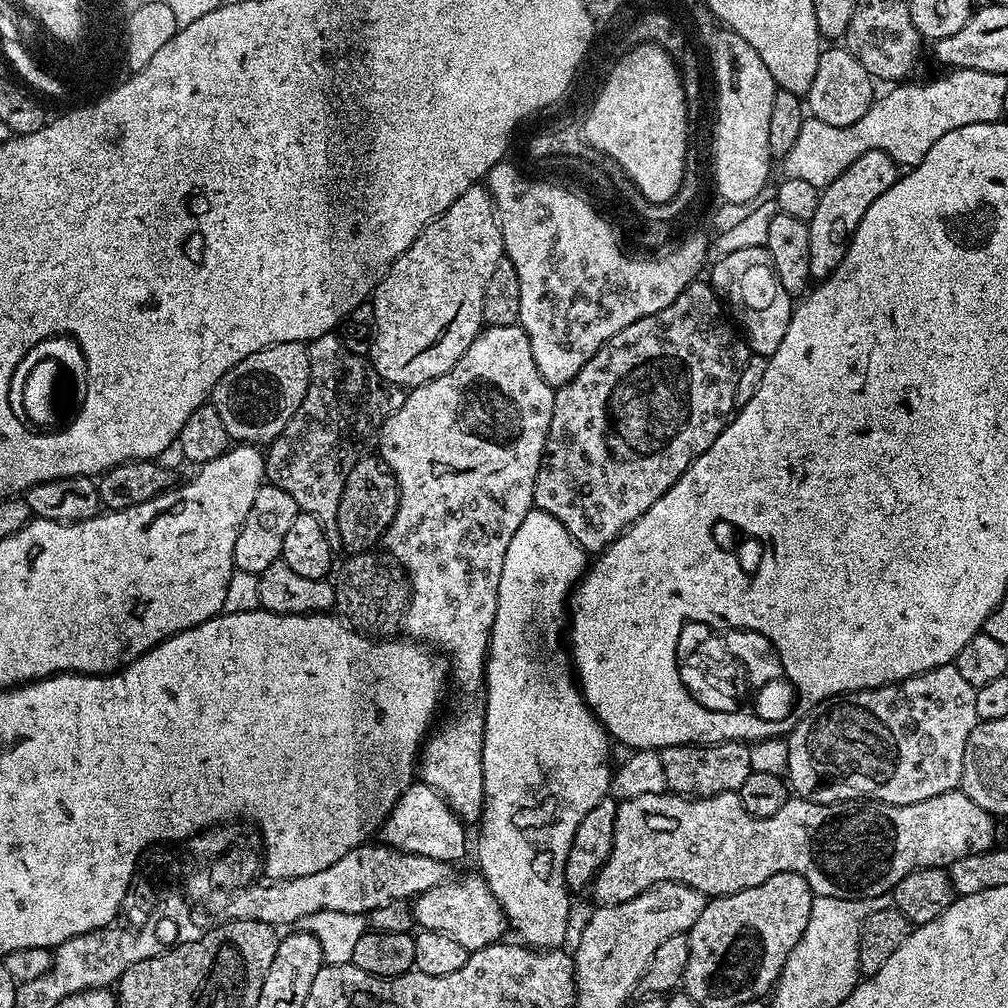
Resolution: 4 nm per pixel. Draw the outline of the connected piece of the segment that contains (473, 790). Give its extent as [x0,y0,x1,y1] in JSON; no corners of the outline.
[378,323,556,826]

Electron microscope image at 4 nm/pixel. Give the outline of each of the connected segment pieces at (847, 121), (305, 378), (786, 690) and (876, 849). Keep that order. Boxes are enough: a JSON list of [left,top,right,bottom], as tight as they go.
[[806,46,874,126],[210,342,310,446],[673,622,802,730],[590,790,997,908]]

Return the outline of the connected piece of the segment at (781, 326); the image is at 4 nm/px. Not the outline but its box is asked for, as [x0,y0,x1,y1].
[710,247,794,356]

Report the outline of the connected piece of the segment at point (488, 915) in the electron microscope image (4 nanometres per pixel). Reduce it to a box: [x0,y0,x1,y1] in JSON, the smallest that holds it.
[411,874,506,954]

